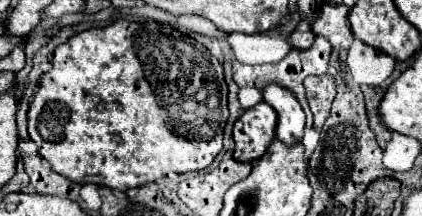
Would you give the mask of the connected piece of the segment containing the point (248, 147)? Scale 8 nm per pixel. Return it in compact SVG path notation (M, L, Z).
M264 101L246 109L234 125L234 159L254 161L262 157L276 137L276 113Z

